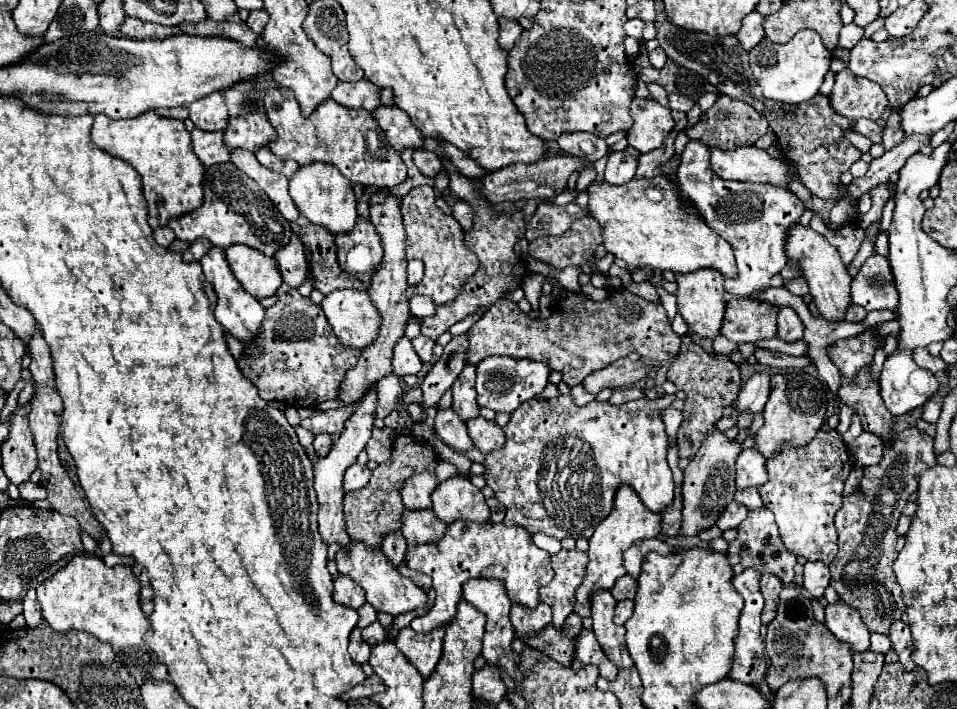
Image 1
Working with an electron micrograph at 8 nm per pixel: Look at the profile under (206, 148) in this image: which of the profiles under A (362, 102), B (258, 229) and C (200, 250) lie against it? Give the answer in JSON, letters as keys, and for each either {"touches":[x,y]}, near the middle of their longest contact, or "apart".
{"A":"apart","B":{"touches":[217,163]},"C":"apart"}

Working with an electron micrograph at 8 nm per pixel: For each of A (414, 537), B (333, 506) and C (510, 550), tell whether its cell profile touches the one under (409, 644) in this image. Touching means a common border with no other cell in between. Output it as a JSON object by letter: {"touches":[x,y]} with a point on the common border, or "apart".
{"A":"apart","B":"apart","C":{"touches":[425,632]}}

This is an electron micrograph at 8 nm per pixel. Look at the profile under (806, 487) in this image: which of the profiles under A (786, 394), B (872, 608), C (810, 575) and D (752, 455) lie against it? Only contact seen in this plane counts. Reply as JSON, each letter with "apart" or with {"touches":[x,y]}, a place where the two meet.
{"A":{"touches":[794,447]},"B":{"touches":[836,531]},"C":{"touches":[819,560]},"D":{"touches":[766,473]}}

